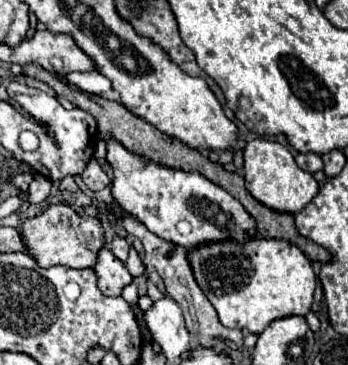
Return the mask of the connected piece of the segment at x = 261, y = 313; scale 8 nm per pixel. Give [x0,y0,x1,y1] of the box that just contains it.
[189,239,317,335]

